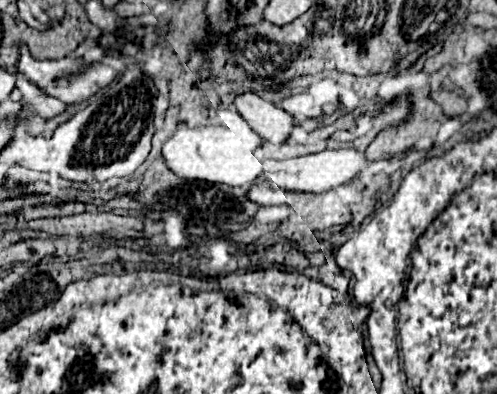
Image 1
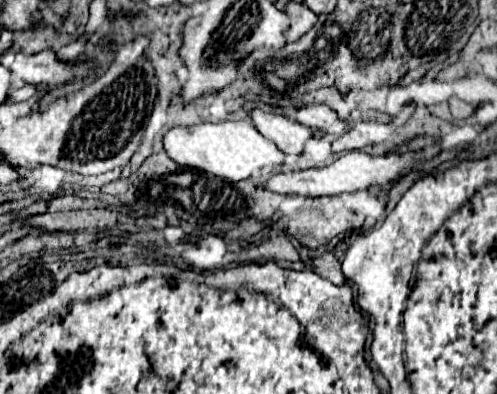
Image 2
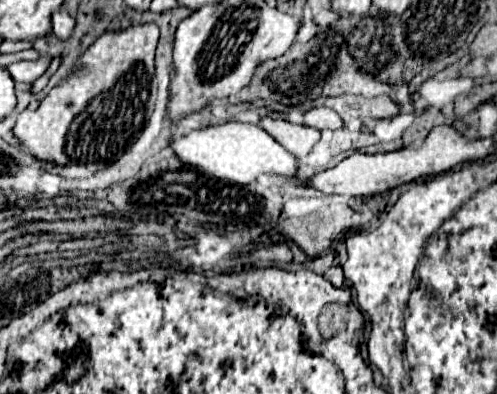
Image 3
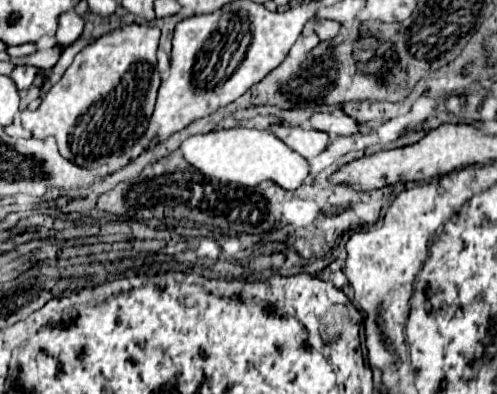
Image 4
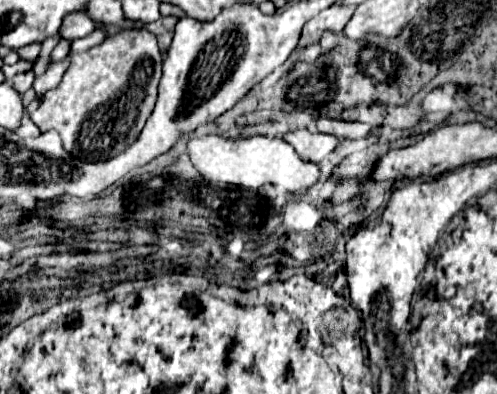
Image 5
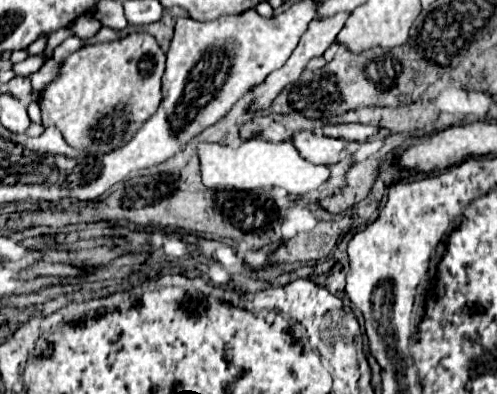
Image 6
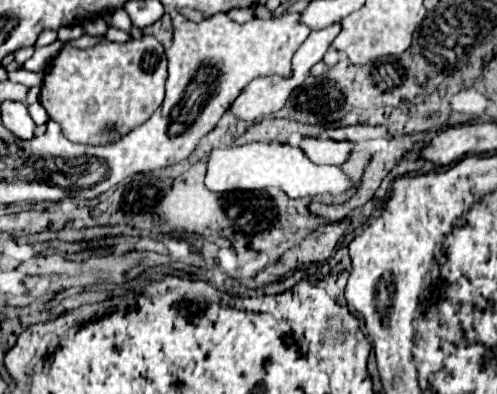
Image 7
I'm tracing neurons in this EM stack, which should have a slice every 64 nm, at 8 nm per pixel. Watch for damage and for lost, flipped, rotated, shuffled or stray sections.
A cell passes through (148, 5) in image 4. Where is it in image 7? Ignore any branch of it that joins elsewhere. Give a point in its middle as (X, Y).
(143, 13)

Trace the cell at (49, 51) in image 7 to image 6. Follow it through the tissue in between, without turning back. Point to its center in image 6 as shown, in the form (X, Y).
(33, 64)

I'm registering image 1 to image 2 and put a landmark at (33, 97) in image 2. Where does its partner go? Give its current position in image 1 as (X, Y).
(38, 106)

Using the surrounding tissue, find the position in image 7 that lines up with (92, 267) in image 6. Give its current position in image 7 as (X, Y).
(92, 267)

